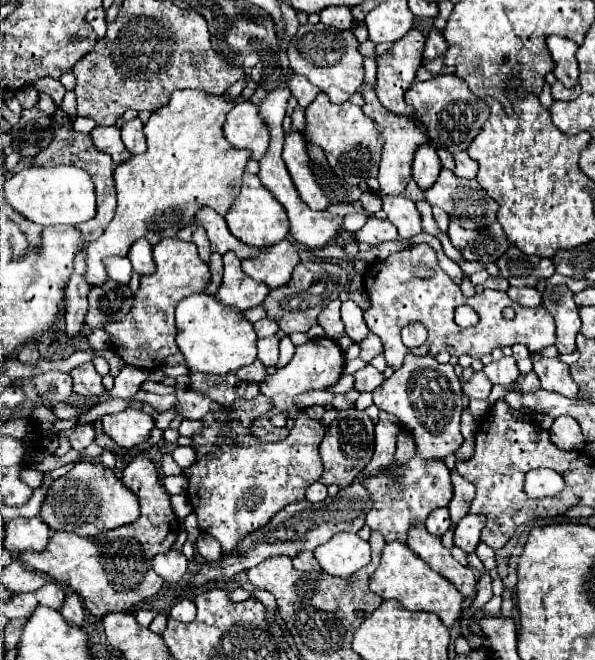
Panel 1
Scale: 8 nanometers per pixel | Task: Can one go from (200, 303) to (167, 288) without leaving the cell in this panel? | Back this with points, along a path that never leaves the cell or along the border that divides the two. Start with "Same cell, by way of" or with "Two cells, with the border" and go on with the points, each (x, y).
Two cells, with the border (179, 352), (179, 347), (176, 343), (176, 307), (182, 299), (195, 295), (196, 293), (205, 292)

